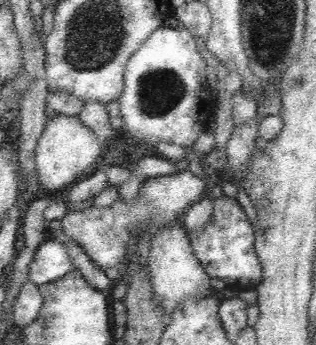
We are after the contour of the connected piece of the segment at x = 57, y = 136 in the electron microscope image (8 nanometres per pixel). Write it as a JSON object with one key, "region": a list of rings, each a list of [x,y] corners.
{"region":[[[57,115],[46,125],[43,134],[39,137],[35,151],[35,165],[39,182],[45,189],[56,194],[66,191],[85,169],[97,161],[103,150],[103,143],[97,135],[87,128],[79,117]]]}

